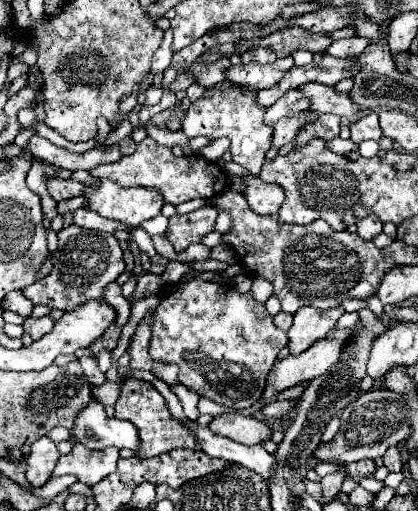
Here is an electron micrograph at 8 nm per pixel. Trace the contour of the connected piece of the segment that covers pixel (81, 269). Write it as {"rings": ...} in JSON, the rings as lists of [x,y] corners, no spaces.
{"rings":[[[66,226],[58,232],[58,250],[54,254],[52,272],[44,280],[24,288],[22,292],[32,304],[46,304],[50,308],[72,310],[74,306],[84,304],[86,300],[100,300],[104,286],[116,280],[124,272],[124,268],[126,264],[122,258],[122,248],[114,234],[96,232],[80,226]]]}

